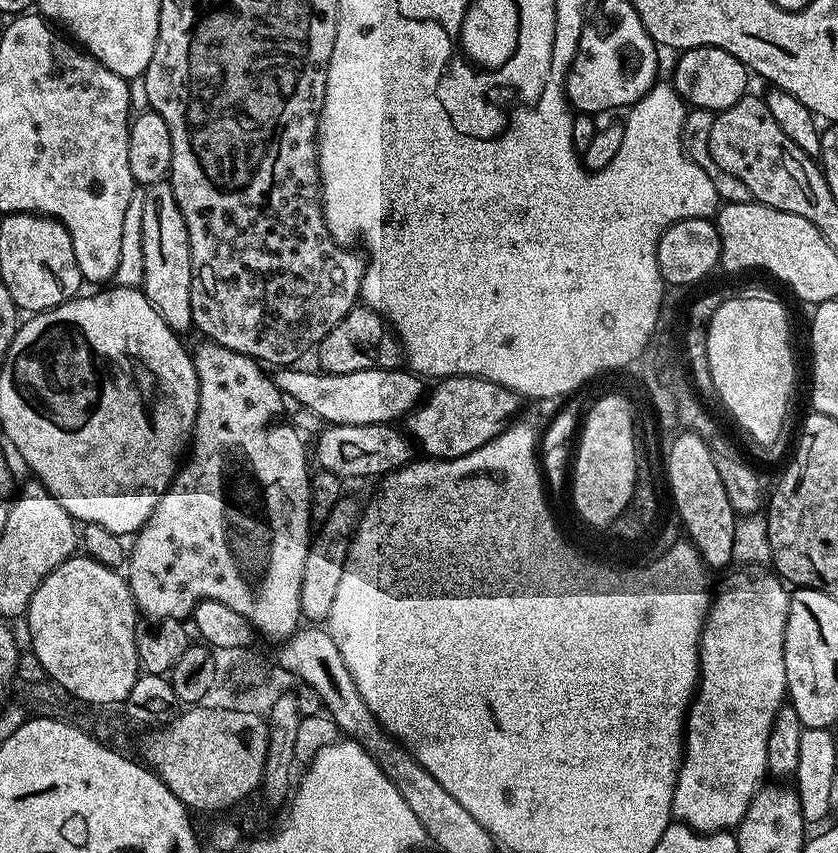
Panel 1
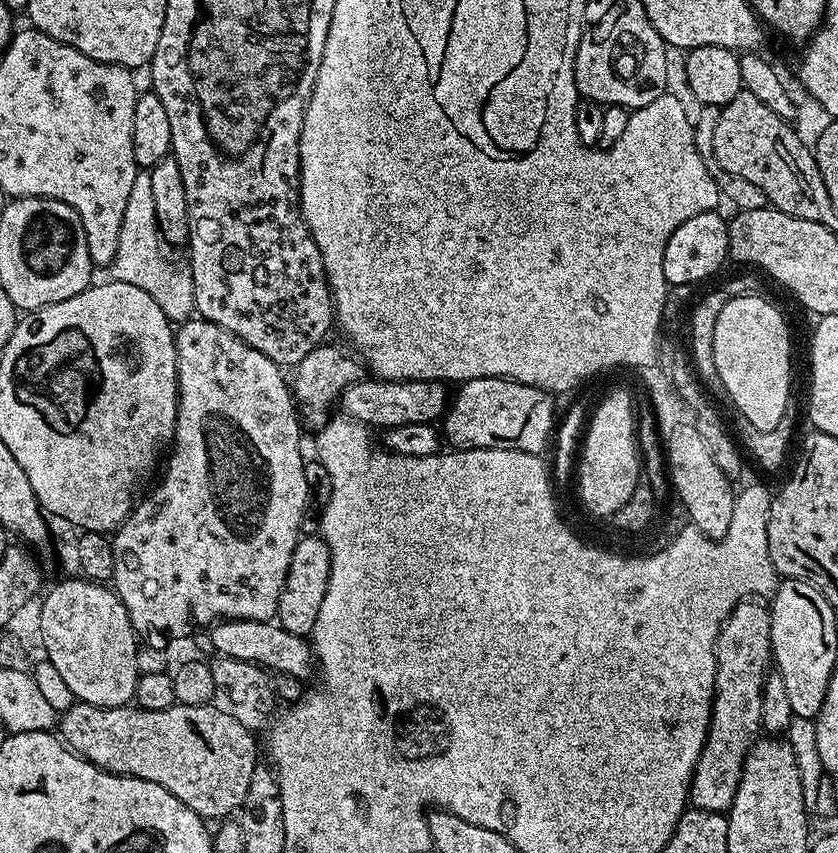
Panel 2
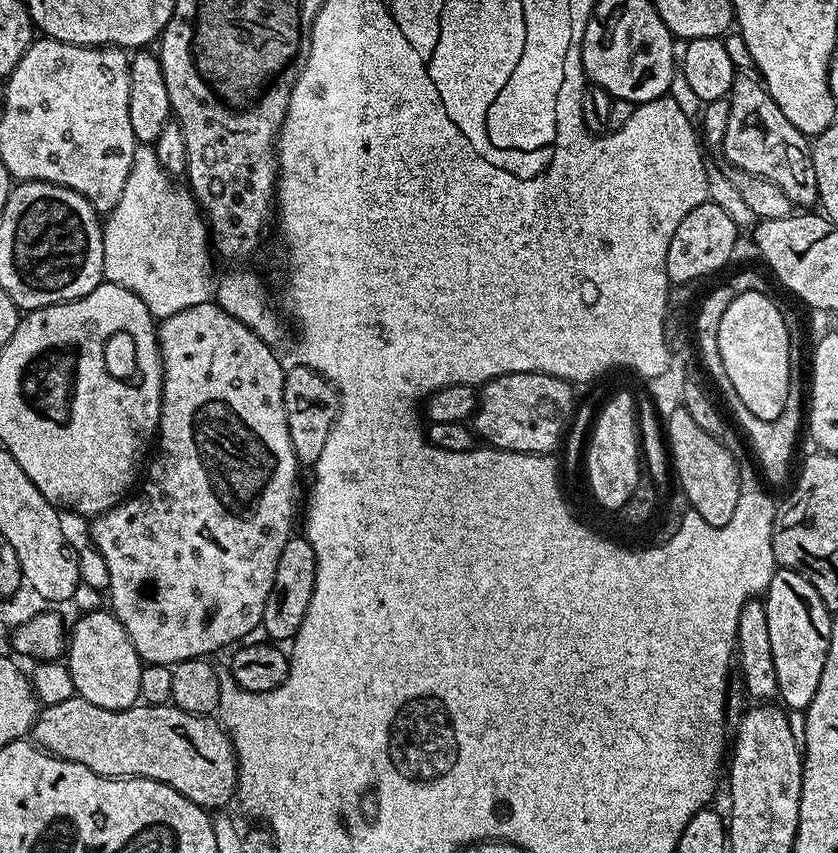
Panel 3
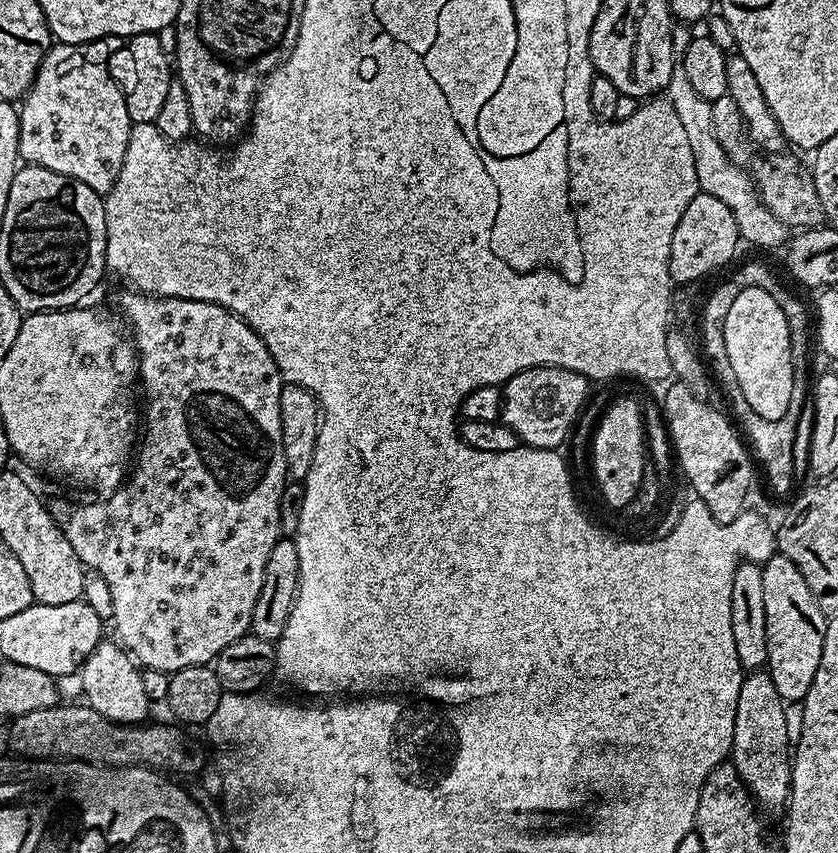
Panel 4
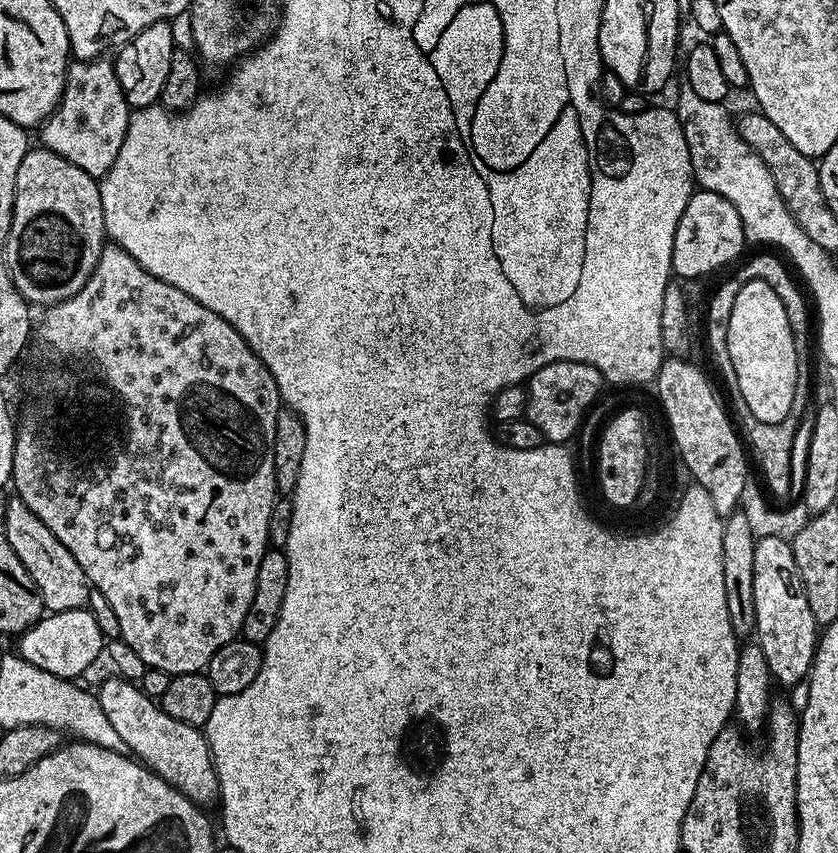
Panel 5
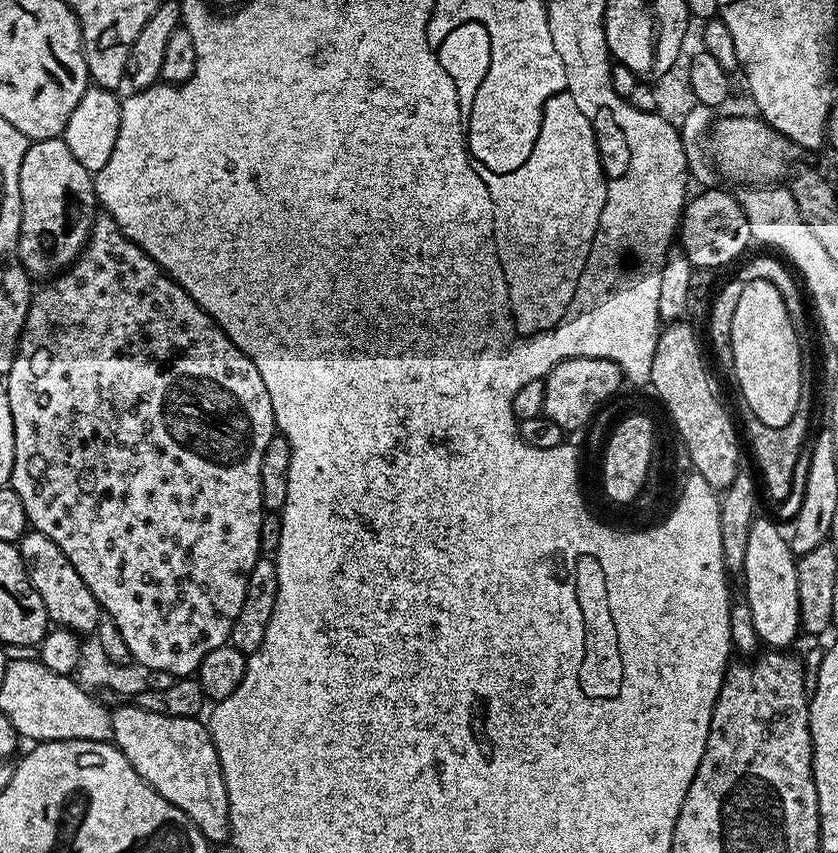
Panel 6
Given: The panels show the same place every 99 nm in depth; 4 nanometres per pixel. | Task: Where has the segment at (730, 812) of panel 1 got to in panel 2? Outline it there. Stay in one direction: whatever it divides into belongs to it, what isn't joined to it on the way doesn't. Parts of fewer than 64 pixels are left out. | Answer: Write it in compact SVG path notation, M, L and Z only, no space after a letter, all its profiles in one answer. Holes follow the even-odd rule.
M749 598L740 601L726 618L716 643L716 692L712 696L712 717L708 727L708 737L702 746L702 754L696 763L696 773L692 775L691 807L701 808L707 812L727 813L734 802L738 782L746 762L746 754L752 749L762 729L762 686L770 671L772 660L772 639L770 638L771 611L763 603Z

